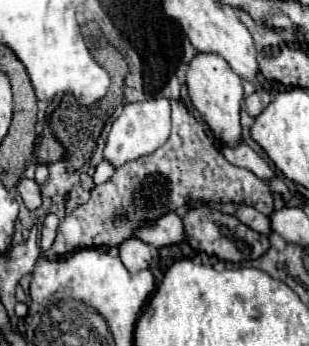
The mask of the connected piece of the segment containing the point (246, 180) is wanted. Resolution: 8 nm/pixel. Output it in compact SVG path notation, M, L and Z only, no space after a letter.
M171 99L171 121L171 135L159 151L115 169L113 177L107 183L93 187L87 203L69 213L79 221L83 237L79 239L79 243L59 247L65 251L45 251L43 255L47 255L47 259L53 259L53 255L65 255L73 249L121 245L125 239L131 239L139 227L151 225L167 211L177 211L179 207L187 205L189 195L213 203L251 205L263 215L273 213L273 195L269 185L251 171L231 165L215 149L203 125L187 111L187 107L179 99Z

